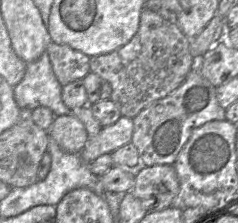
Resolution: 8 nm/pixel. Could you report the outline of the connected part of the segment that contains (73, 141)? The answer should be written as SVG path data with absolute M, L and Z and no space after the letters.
M74 114L55 116L48 134L68 153L80 153L89 138L84 124Z

